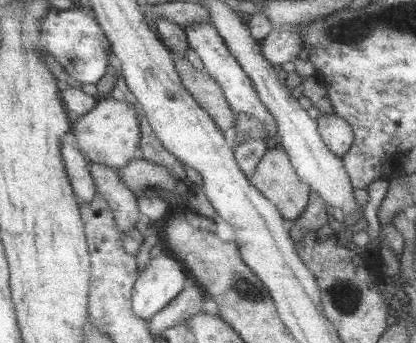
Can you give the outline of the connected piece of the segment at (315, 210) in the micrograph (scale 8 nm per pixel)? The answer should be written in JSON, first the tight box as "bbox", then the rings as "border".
{"bbox":[289,191,327,242],"border":[[[314,191],[309,193],[309,198],[304,211],[292,222],[289,228],[290,241],[298,242],[298,238],[302,238],[302,234],[310,232],[311,229],[318,229],[322,225],[326,225],[327,219],[326,204],[318,197]]]}

